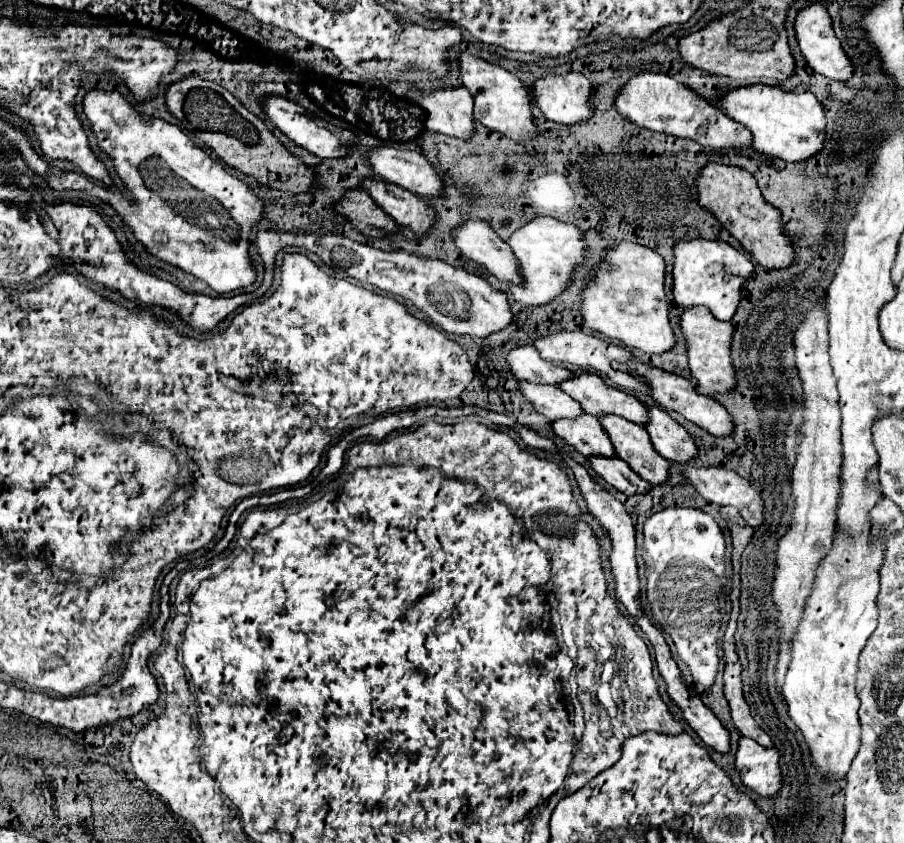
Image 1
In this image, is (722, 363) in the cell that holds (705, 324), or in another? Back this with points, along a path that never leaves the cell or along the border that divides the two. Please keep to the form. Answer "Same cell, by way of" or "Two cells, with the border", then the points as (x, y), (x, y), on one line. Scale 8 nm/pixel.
Same cell, by way of (710, 346)

